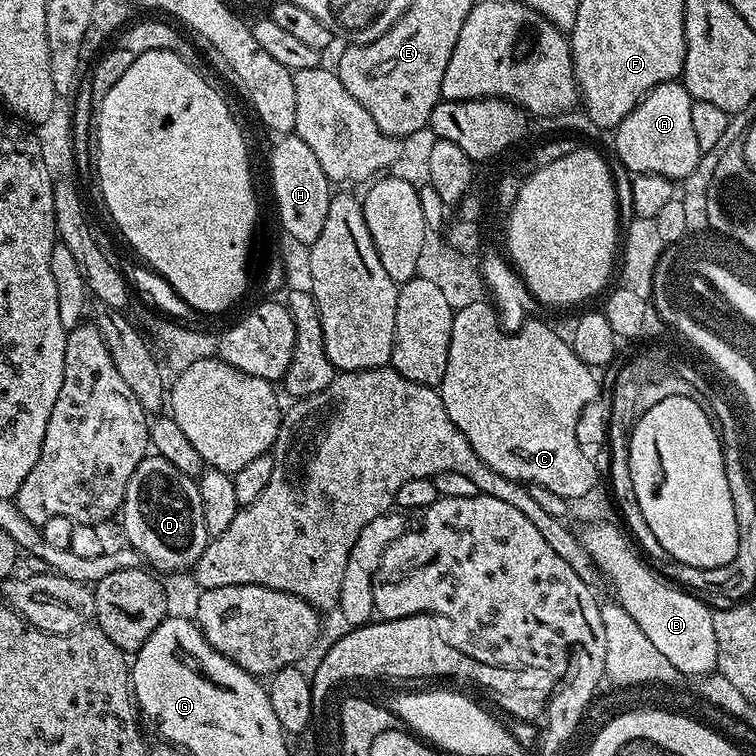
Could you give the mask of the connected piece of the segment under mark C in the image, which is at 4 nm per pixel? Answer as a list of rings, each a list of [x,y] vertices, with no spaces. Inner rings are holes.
[[[487,299],[453,311],[450,354],[446,358],[446,374],[438,386],[438,391],[442,398],[442,406],[446,406],[446,414],[450,414],[450,422],[454,422],[454,426],[458,426],[458,430],[462,430],[462,434],[466,434],[466,442],[470,442],[470,446],[474,446],[474,454],[478,454],[478,458],[482,458],[482,462],[486,462],[486,466],[490,466],[490,470],[511,480],[519,481],[525,486],[545,487],[571,502],[580,495],[586,494],[591,487],[598,483],[597,470],[594,464],[591,464],[589,459],[582,454],[575,434],[578,418],[582,414],[583,408],[598,395],[598,389],[596,389],[598,376],[593,369],[582,362],[582,358],[578,358],[578,354],[572,346],[558,338],[551,323],[543,324],[542,321],[534,319],[536,318],[528,318],[517,332],[505,332],[495,307]]]

